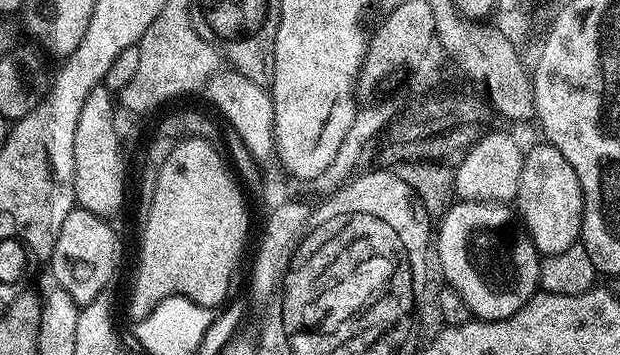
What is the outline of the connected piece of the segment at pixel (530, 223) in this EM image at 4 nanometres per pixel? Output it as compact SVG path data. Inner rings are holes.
M540 144L525 153L515 208L524 221L525 229L538 254L550 257L559 255L561 251L567 251L567 247L580 242L585 204L583 191L579 187L579 175L575 175L575 167L571 167L571 163L567 163L567 159L559 155L554 145Z

